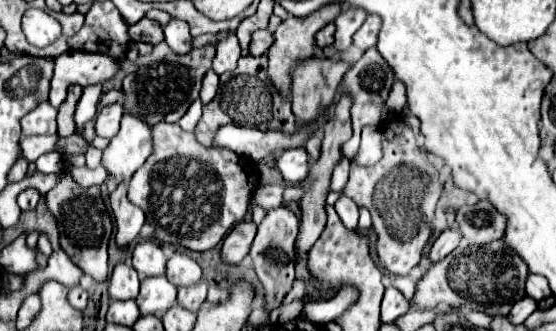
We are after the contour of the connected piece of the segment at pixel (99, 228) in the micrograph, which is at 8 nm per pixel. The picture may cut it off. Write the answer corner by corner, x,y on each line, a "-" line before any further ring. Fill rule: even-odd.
63,154
61,180
45,194
45,202
49,212
55,216
59,224
63,252
67,252
71,262
77,264
85,274
93,276
97,282
103,282
107,278
107,246
113,232
113,224
111,224
109,210
101,198
101,188
99,186
81,188
71,174
71,168
75,166
85,166
85,156

